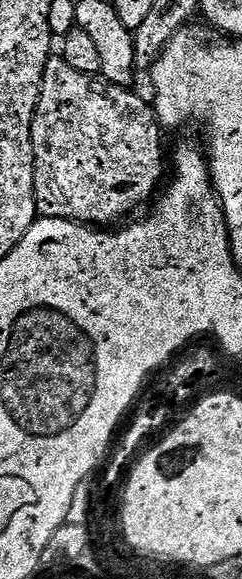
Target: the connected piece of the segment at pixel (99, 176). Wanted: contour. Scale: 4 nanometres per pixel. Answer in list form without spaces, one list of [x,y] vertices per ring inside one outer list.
[[[52,55],[47,58],[41,95],[31,124],[35,156],[35,212],[39,217],[78,221],[80,225],[92,227],[111,227],[130,218],[134,209],[141,208],[147,200],[150,202],[156,196],[164,180],[165,133],[154,104],[148,98],[146,101],[131,92],[135,91],[122,85],[111,85],[102,76],[73,71],[73,67],[69,67],[62,56]]]

